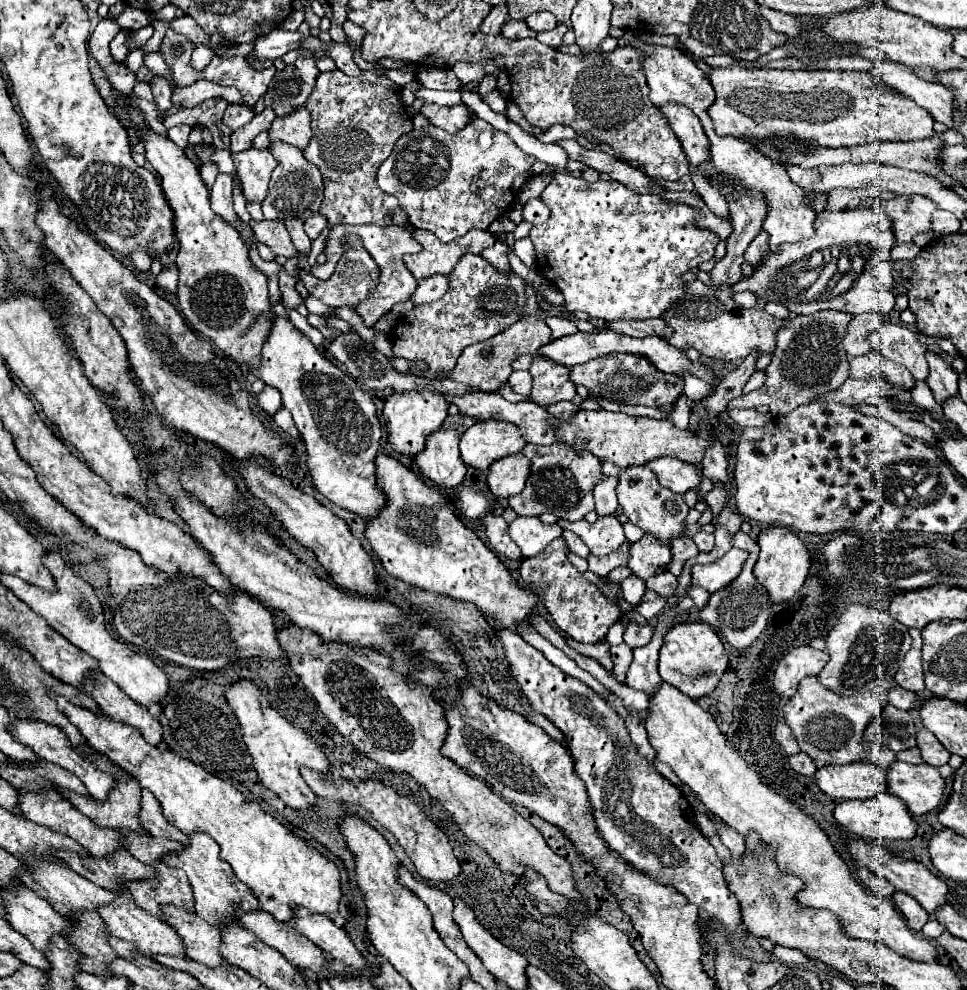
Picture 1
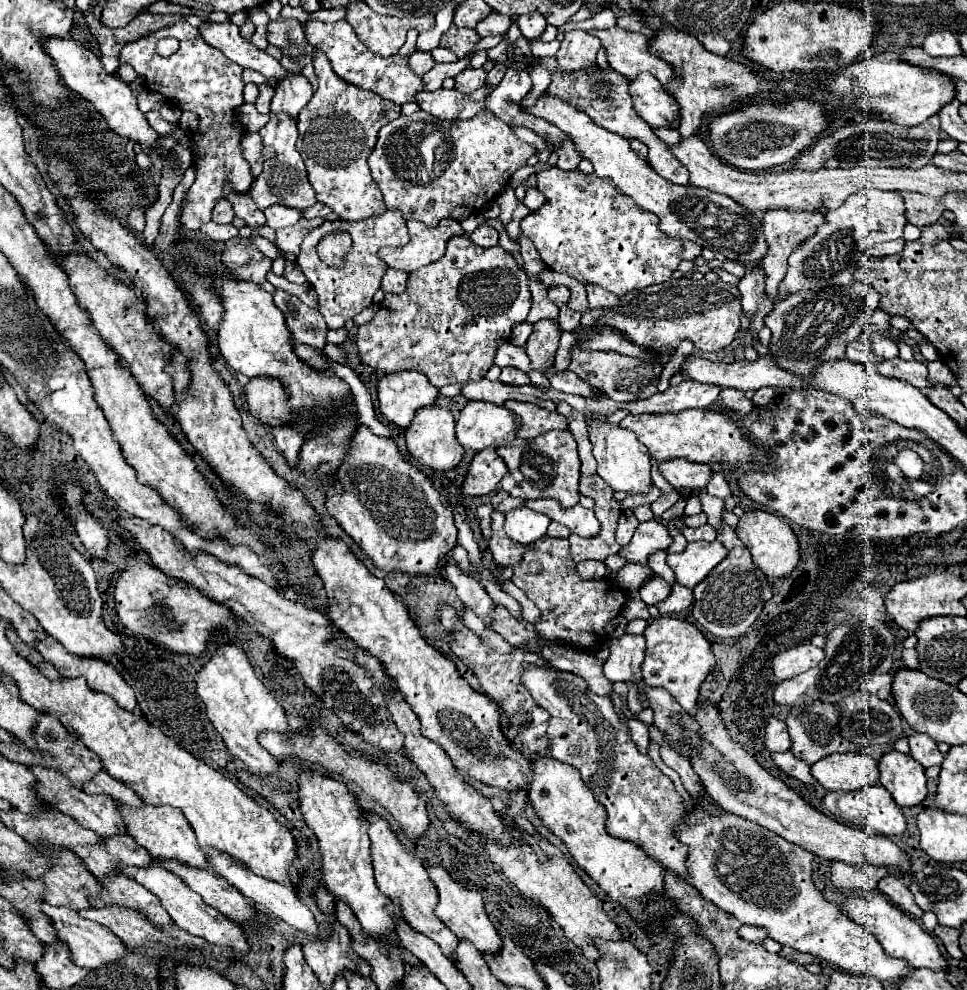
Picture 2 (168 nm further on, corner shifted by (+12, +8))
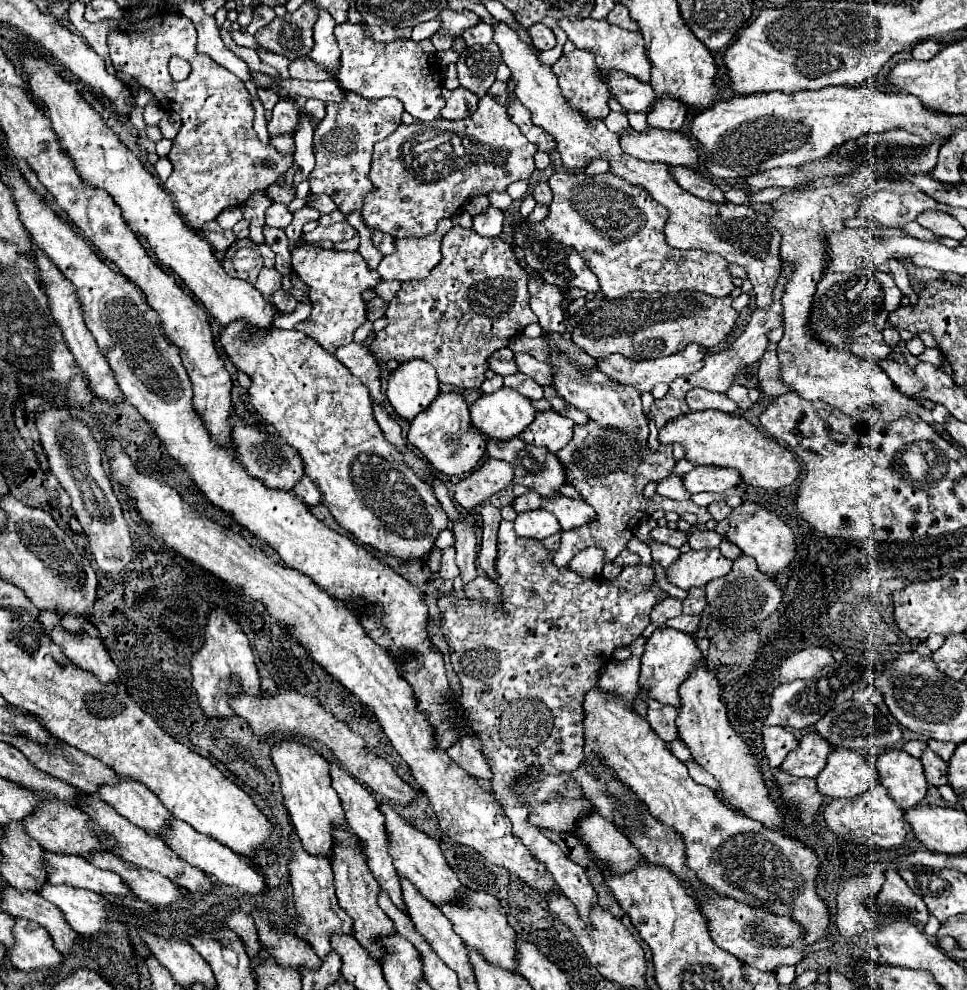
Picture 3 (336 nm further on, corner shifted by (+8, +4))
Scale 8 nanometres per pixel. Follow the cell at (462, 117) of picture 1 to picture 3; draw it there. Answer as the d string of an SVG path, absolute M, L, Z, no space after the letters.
M461 86L455 90L443 88L443 98L447 104L441 110L441 118L445 120L463 120L477 110L479 98L467 88Z

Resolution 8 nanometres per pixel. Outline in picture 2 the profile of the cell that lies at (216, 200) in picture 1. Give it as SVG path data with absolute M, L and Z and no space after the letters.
M219 198L213 208L213 222L231 222L233 216L233 206L225 198Z

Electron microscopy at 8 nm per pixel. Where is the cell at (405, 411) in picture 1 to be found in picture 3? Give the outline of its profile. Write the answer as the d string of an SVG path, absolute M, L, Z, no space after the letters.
M407 360L391 374L387 398L393 410L407 422L423 412L439 394L435 368L423 360Z

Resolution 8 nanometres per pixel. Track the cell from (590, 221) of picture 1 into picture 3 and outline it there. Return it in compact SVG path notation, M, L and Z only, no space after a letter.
M563 172L553 174L549 180L553 190L553 202L549 204L549 216L543 220L543 226L551 232L555 240L561 244L573 246L573 250L587 262L589 270L599 278L599 286L607 298L611 296L625 296L629 292L683 292L683 290L697 290L709 296L727 296L731 294L733 276L729 272L729 262L723 260L719 254L707 252L687 252L675 250L665 242L665 214L667 208L651 200L649 192L643 186L635 186L611 172L589 176L585 172Z

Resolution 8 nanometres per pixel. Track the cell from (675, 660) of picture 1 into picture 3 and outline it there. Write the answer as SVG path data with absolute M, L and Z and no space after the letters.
M663 628L663 630L655 630L653 636L645 642L645 652L641 656L641 676L639 676L639 686L643 690L647 690L647 694L661 702L661 704L671 704L675 708L679 708L681 700L679 700L679 684L689 676L691 668L695 668L695 664L703 658L703 654L699 652L699 648L695 646L695 640L685 634L679 632L675 628Z

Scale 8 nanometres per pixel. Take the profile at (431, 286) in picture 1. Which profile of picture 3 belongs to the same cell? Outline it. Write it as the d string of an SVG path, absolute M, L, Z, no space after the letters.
M381 280L381 282L375 286L375 294L377 294L379 298L383 298L385 302L389 302L391 298L395 298L395 294L399 292L399 288L401 288L399 282L385 282L385 280Z

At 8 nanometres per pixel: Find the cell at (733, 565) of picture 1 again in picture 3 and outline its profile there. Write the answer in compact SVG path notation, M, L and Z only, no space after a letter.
M717 548L689 550L667 568L667 578L683 590L693 586L703 588L707 582L727 576L731 566L733 562L727 560Z

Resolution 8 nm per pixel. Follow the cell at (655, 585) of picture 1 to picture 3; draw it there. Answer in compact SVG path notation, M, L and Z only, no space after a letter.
M669 596L669 600L663 600L663 602L659 602L653 608L653 612L651 612L651 624L655 628L665 628L667 626L667 620L669 618L675 618L679 614L681 614L681 600Z

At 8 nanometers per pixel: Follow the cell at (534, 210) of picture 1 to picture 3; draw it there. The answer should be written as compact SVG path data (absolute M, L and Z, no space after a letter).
M537 182L535 186L533 186L533 192L531 192L533 196L535 196L535 200L539 202L539 204L549 204L551 202L551 198L553 198L553 194L551 194L551 188L549 188L549 184L547 182Z

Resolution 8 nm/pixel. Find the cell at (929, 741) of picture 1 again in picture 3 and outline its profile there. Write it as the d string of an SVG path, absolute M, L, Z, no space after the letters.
M927 748L923 752L923 756L921 756L921 762L923 762L923 768L925 768L927 782L931 786L943 786L943 784L947 784L947 764L933 750Z

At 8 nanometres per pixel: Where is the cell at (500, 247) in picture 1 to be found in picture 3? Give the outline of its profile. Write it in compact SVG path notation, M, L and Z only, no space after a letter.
M489 206L483 214L473 216L473 230L479 236L487 236L487 238L499 236L501 234L501 226L503 226L503 212L499 208Z

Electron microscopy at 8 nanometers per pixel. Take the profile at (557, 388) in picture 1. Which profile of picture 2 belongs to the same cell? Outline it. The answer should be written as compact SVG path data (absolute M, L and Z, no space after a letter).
M541 320L533 326L533 332L525 344L525 352L531 358L531 368L547 374L547 368L553 366L555 352L559 348L561 330L553 320Z

